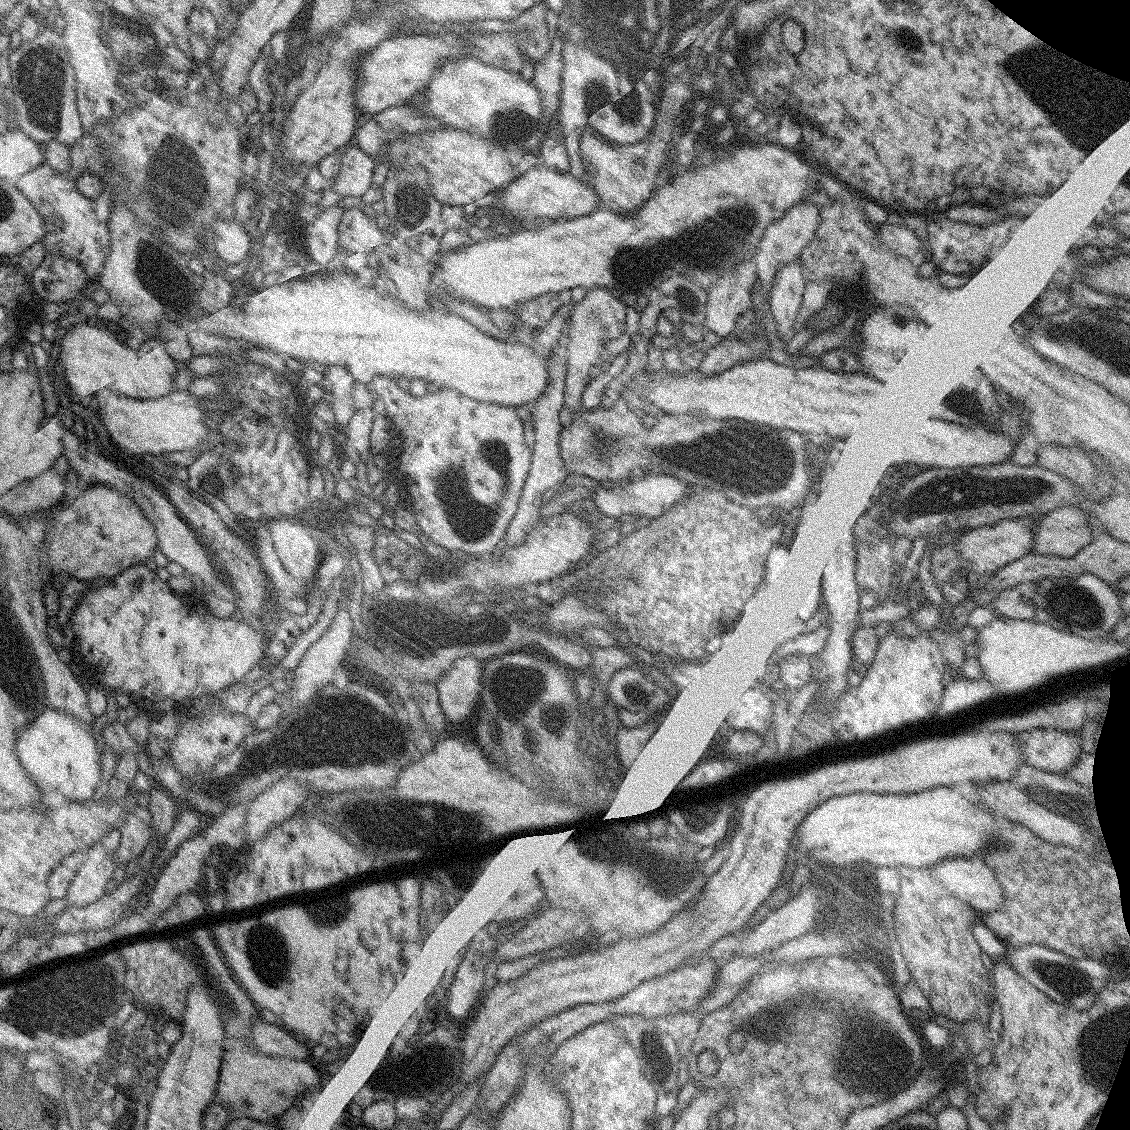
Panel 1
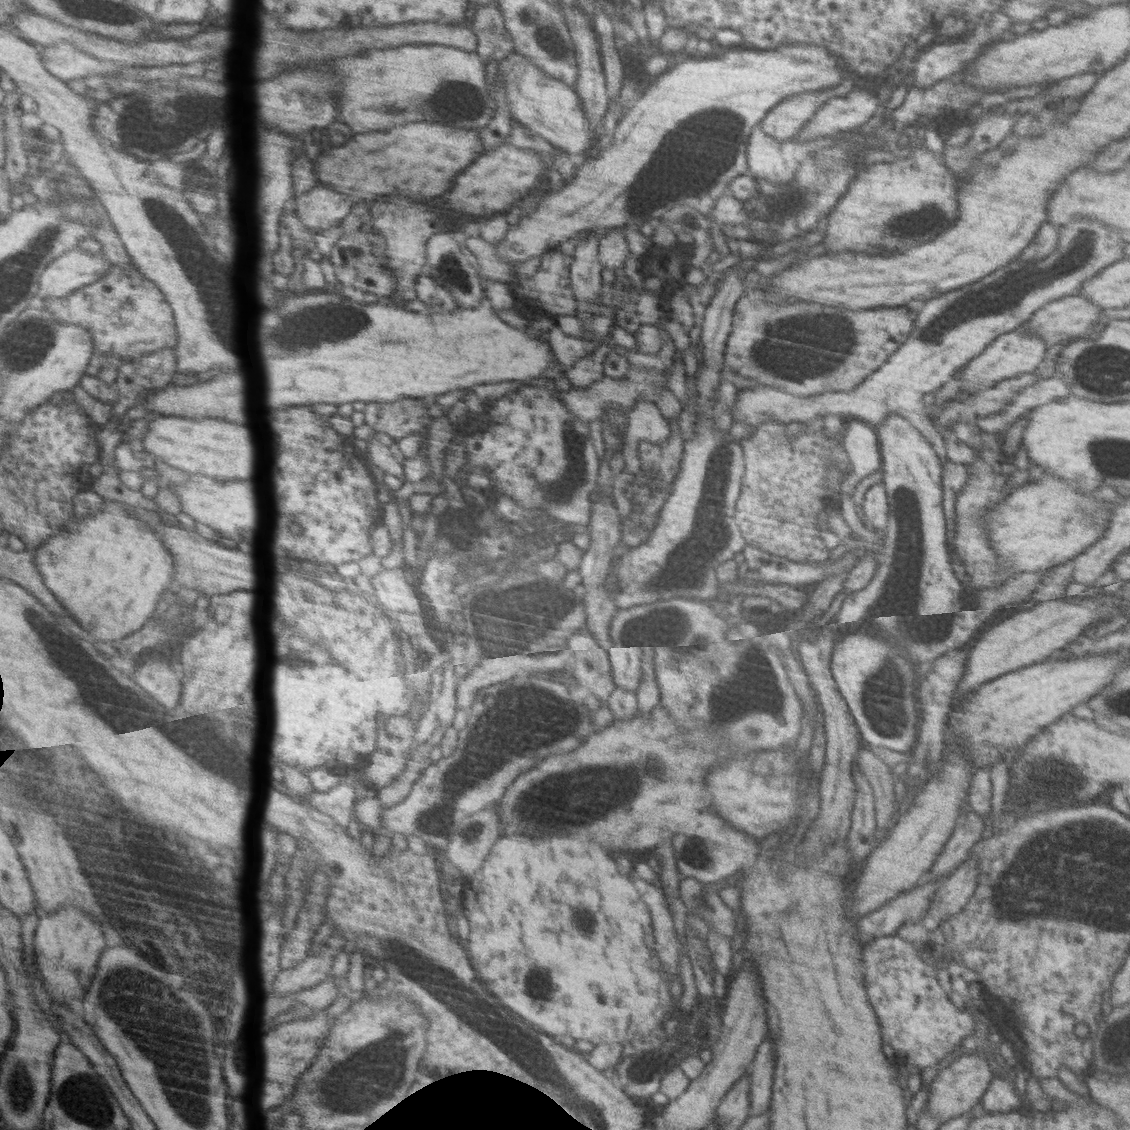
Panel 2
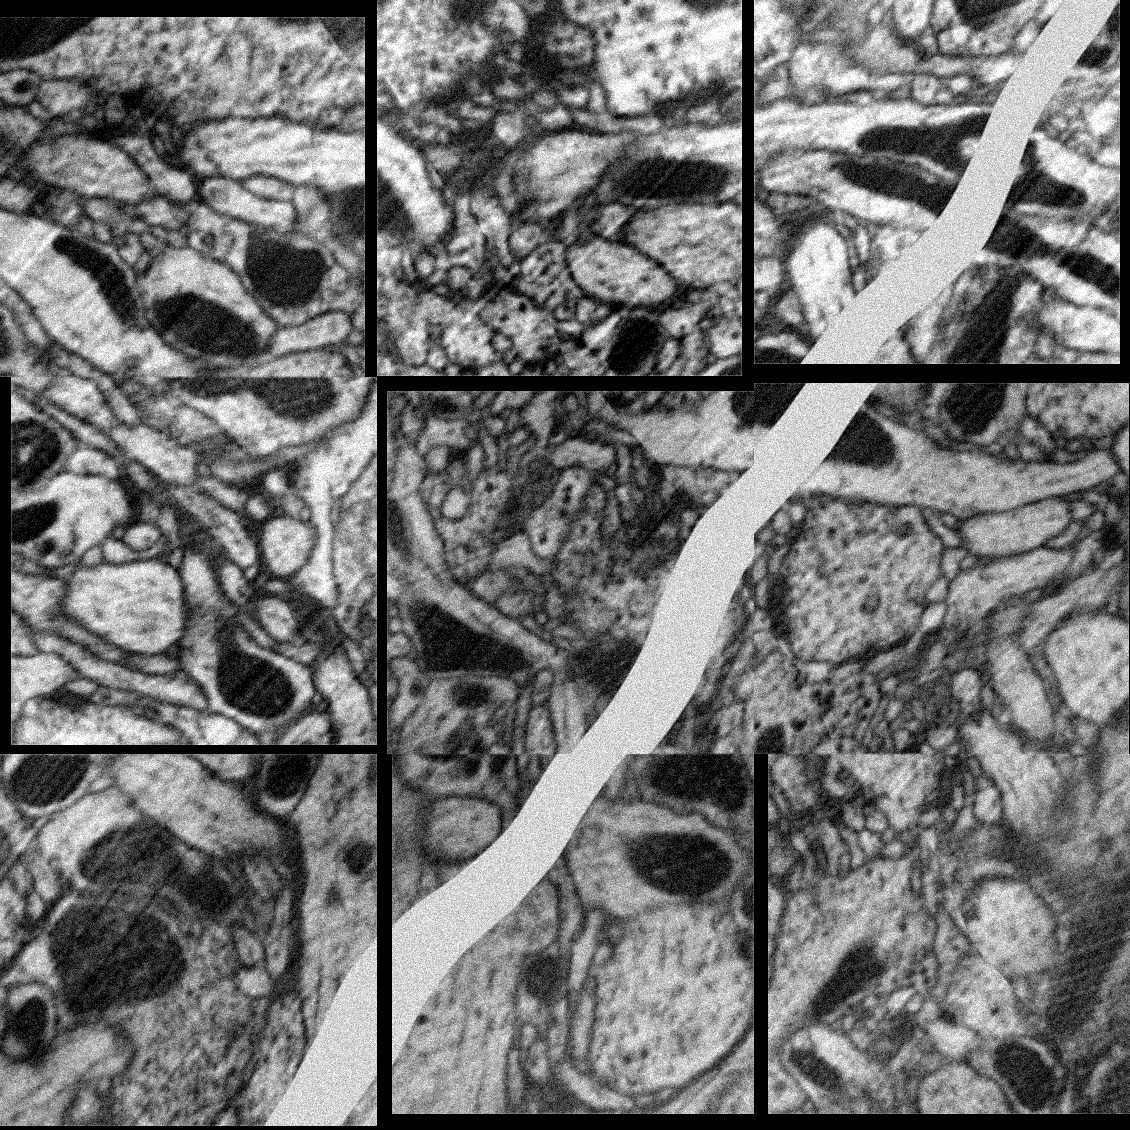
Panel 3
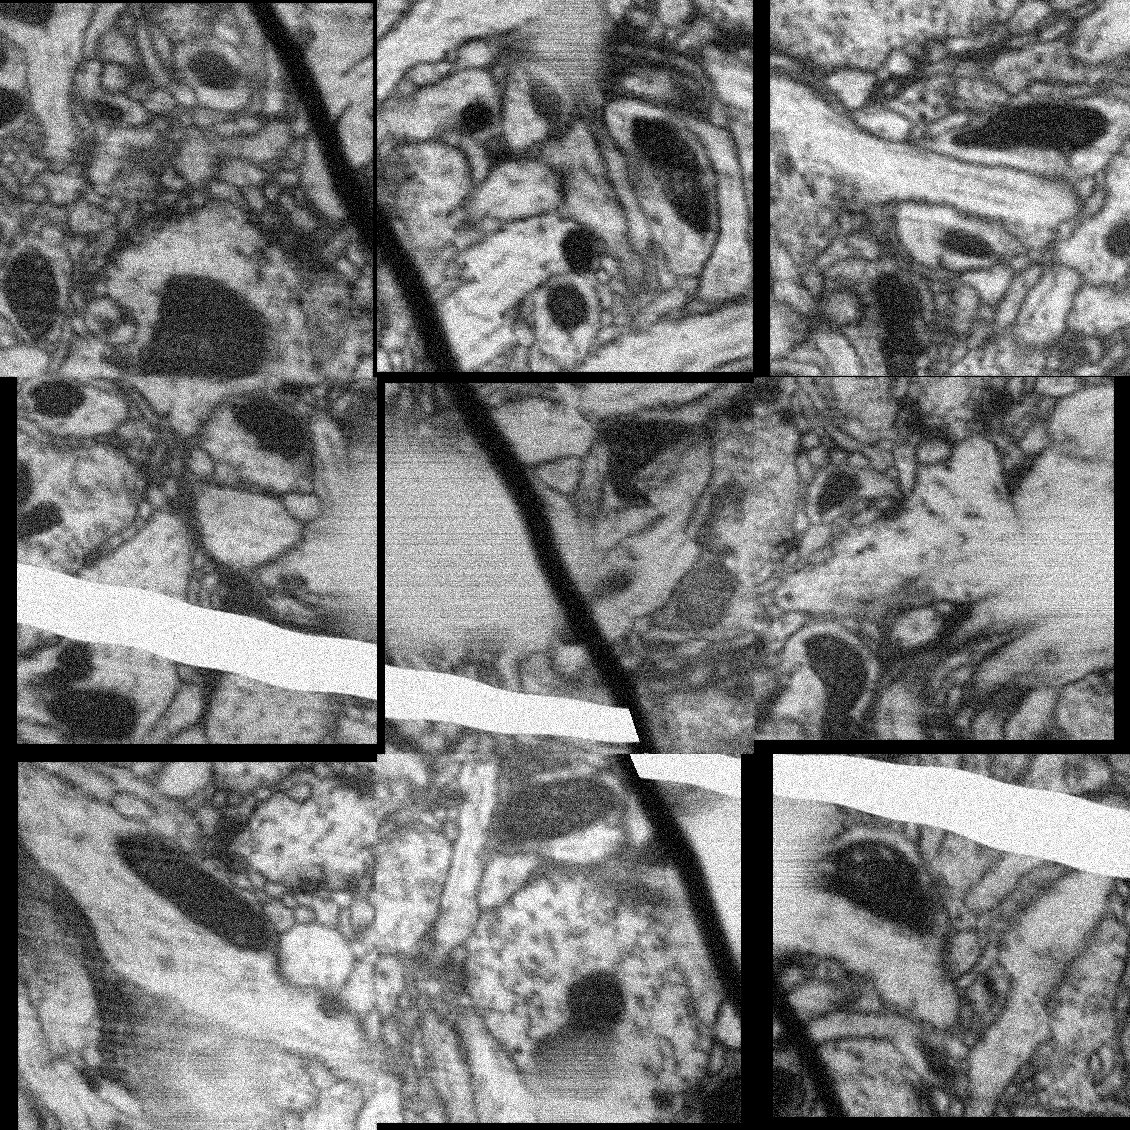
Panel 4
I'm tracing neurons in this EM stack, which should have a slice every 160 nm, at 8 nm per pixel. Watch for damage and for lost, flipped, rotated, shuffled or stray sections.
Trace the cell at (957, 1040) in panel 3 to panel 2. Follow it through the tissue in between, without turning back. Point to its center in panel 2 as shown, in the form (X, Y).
(315, 969)

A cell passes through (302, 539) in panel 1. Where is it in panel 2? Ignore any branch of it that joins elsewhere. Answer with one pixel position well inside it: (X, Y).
(397, 594)

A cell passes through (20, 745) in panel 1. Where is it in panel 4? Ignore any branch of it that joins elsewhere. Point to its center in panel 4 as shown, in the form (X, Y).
(313, 956)

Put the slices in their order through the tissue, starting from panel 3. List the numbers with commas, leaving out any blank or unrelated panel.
3, 2, 1, 4

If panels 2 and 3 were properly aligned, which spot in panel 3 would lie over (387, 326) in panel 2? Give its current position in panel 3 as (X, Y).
(714, 403)

